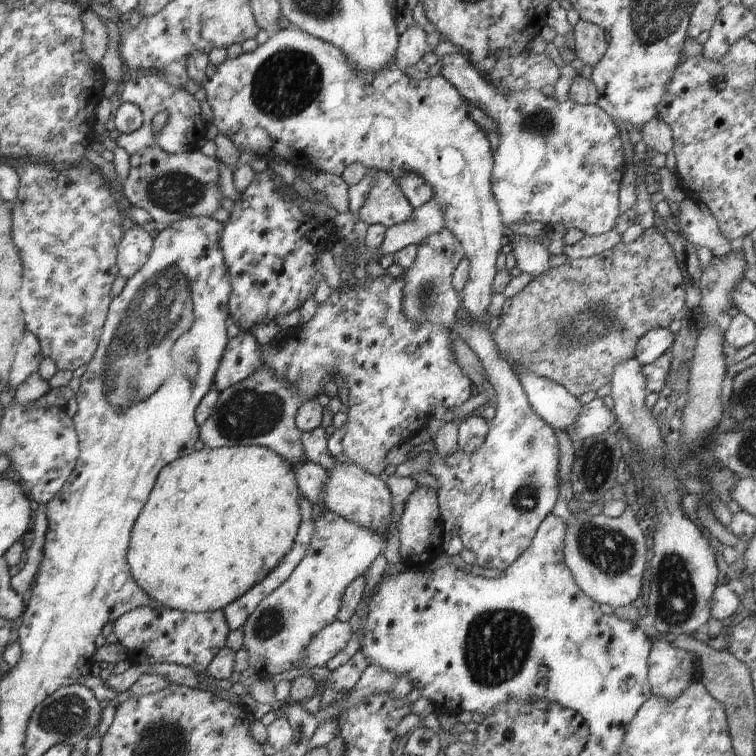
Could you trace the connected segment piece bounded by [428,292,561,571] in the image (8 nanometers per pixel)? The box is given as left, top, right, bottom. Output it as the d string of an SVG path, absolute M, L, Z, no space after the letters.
M503 292L492 295L486 322L472 320L462 313L452 325L452 330L480 359L496 392L495 416L488 421L486 440L468 455L456 450L450 456L440 456L434 449L428 466L428 474L438 482L435 493L444 528L457 534L464 548L476 554L478 566L500 571L509 570L528 550L536 530L558 500L561 483L557 434L534 412L516 372L512 372L510 363L500 356L492 340L490 320L502 314L505 300Z

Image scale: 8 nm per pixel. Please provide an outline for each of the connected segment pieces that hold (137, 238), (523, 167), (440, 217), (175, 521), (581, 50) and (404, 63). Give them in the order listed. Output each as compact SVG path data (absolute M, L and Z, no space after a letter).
M139 226L127 229L118 246L118 276L127 280L142 268L153 249L153 239Z
M463 53L445 54L442 61L441 75L458 89L458 92L474 106L484 110L493 121L497 122L499 130L497 131L500 139L499 146L496 148L493 156L493 171L492 171L492 194L496 198L498 208L503 220L503 224L506 226L508 232L512 231L515 227L521 223L529 222L542 222L542 224L560 224L566 228L566 230L582 230L586 235L598 236L602 233L606 233L612 230L616 226L618 220L618 193L620 190L620 180L624 172L625 157L624 150L622 148L622 138L620 138L619 128L612 120L612 117L605 113L596 103L594 104L576 104L570 99L566 99L564 102L558 102L554 97L545 96L542 91L539 90L524 90L524 92L510 92L508 96L504 93L500 94L498 88L494 88L490 82L486 82L486 79L472 66L472 63L466 59Z
M434 198L426 204L414 209L410 220L387 227L382 244L380 244L379 257L394 254L408 245L420 244L420 240L430 234L442 232L445 227L444 210Z
M258 445L220 447L215 449L204 447L200 451L194 451L182 458L173 460L158 473L148 500L142 507L142 512L138 515L131 530L127 561L130 572L134 577L134 582L149 597L156 598L158 602L162 602L162 606L169 609L189 613L223 610L225 606L228 606L231 602L246 594L253 586L262 582L284 560L284 556L292 550L301 521L300 506L298 506L300 497L300 489L298 488L292 465L279 454L272 452L272 450L266 447Z
M580 19L573 27L576 57L588 66L596 66L608 49L605 32L601 26Z
M417 22L410 25L404 33L399 35L398 48L396 50L396 68L404 70L408 66L414 66L421 58L430 51L426 42L427 33Z

